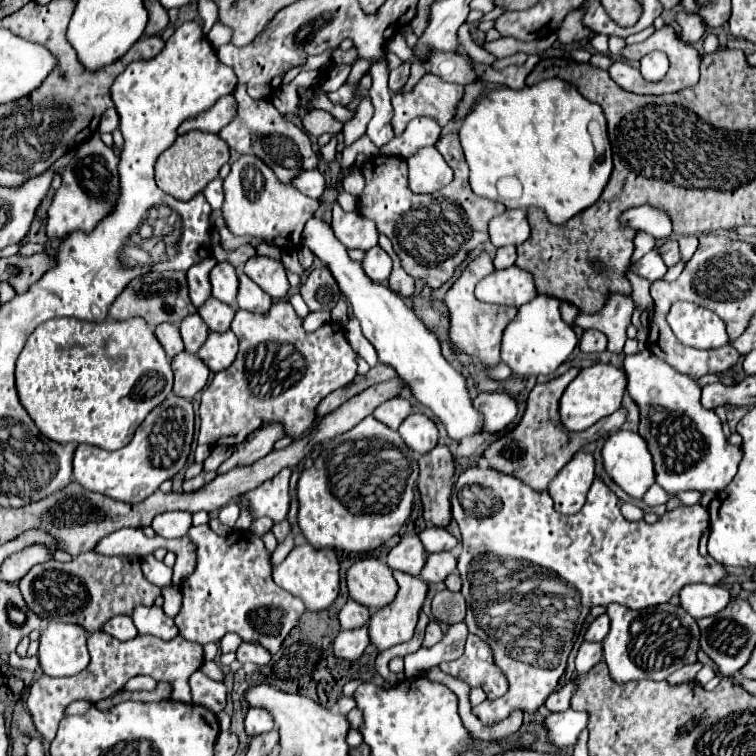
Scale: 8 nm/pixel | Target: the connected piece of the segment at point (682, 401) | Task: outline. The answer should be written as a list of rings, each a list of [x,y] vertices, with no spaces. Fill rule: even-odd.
[[[642,350],[630,356],[624,356],[624,372],[628,376],[628,394],[640,408],[640,436],[646,438],[648,450],[654,458],[654,468],[656,468],[656,482],[670,494],[682,492],[682,490],[712,490],[720,492],[724,490],[732,478],[736,476],[742,450],[738,446],[728,444],[724,432],[722,432],[722,422],[720,418],[712,412],[706,410],[698,398],[700,398],[700,386],[696,380],[692,380],[688,374],[678,372],[664,360],[660,360],[656,354],[650,354],[650,350]]]

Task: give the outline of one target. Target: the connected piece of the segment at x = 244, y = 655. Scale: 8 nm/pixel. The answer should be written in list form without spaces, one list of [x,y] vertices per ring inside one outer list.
[[[240,644],[240,648],[236,650],[236,656],[238,656],[238,662],[246,664],[246,662],[254,662],[258,666],[262,664],[268,664],[270,662],[270,652],[258,644]]]

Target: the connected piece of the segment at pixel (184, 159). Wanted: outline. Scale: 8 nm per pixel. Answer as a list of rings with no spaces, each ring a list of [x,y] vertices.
[[[192,130],[192,132],[178,136],[176,142],[158,156],[156,166],[154,166],[154,172],[156,172],[154,178],[156,178],[156,184],[166,194],[170,194],[178,200],[190,200],[196,194],[200,194],[210,180],[214,180],[218,176],[220,168],[228,162],[228,158],[230,158],[230,150],[228,150],[226,142],[222,142],[220,136]]]

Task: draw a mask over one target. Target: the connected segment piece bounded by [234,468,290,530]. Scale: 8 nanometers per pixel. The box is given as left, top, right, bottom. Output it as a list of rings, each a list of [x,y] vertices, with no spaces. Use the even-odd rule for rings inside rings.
[[[284,468],[272,480],[266,480],[262,486],[243,494],[240,516],[234,529],[249,530],[252,520],[260,516],[268,516],[272,518],[272,522],[282,522],[288,514],[288,504],[290,504],[288,480],[290,480],[290,470]]]

